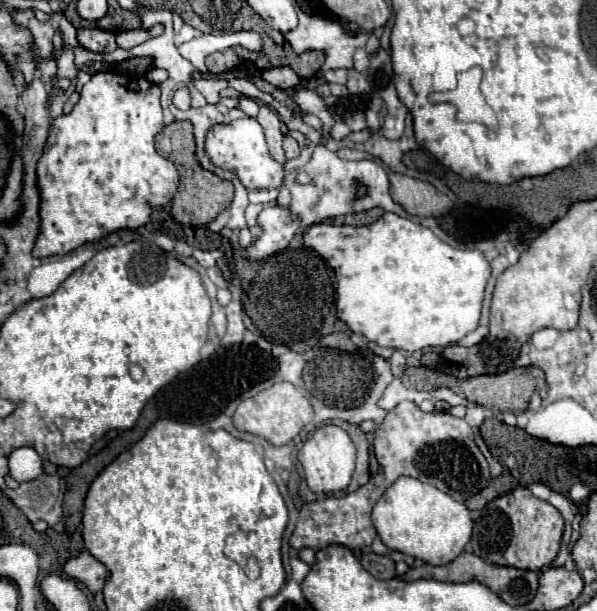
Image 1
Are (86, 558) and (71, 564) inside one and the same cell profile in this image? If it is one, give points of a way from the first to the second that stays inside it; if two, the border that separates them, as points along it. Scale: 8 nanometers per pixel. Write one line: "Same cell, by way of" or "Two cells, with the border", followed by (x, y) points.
Same cell, by way of (78, 566)

